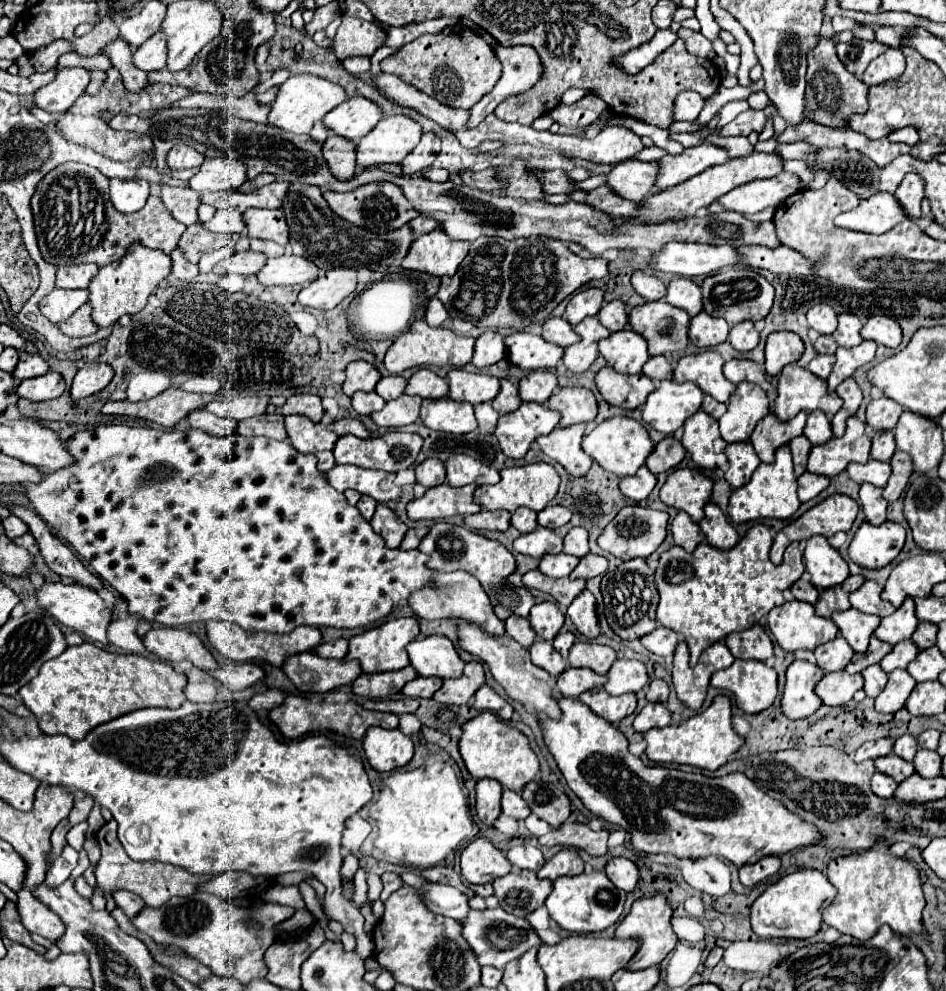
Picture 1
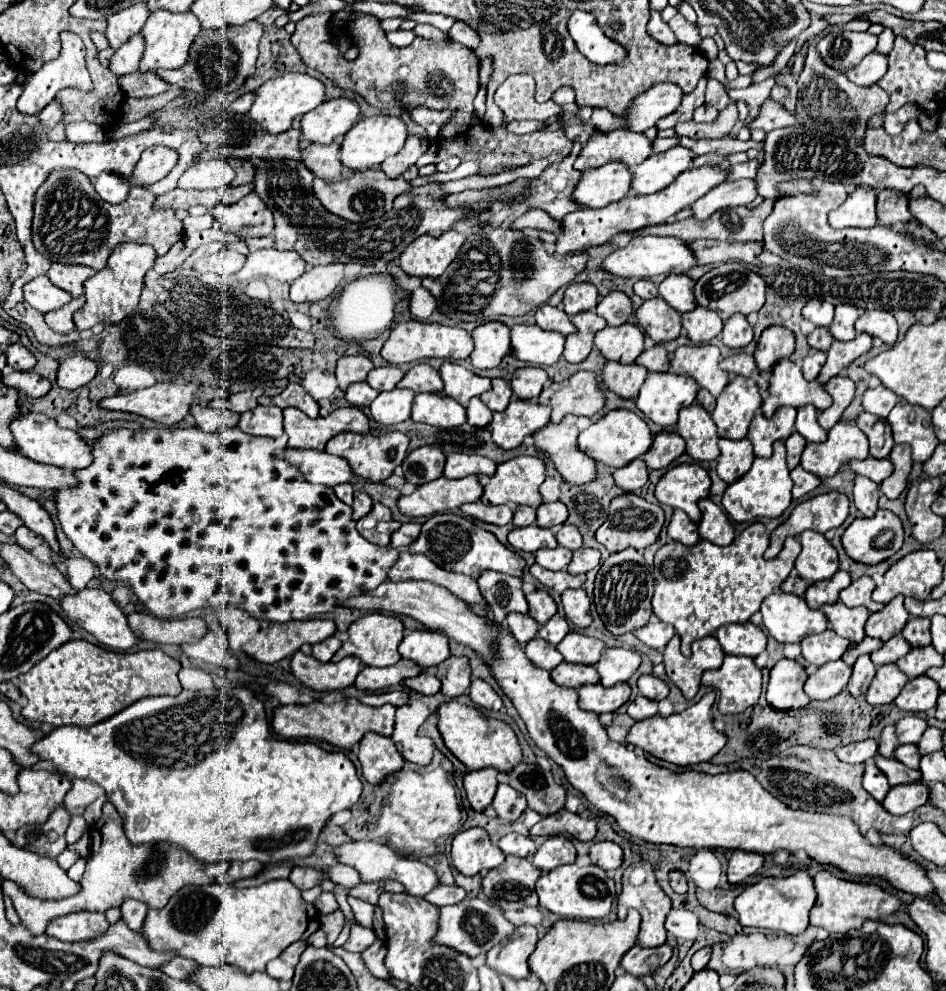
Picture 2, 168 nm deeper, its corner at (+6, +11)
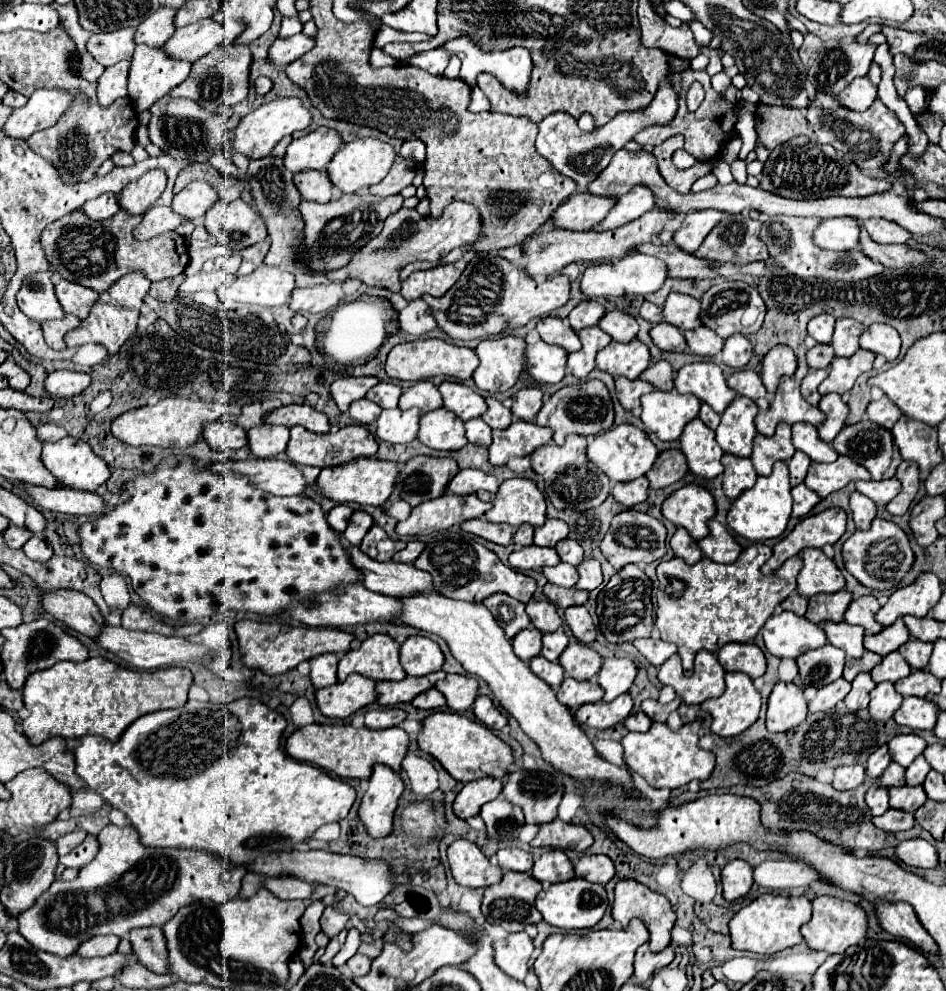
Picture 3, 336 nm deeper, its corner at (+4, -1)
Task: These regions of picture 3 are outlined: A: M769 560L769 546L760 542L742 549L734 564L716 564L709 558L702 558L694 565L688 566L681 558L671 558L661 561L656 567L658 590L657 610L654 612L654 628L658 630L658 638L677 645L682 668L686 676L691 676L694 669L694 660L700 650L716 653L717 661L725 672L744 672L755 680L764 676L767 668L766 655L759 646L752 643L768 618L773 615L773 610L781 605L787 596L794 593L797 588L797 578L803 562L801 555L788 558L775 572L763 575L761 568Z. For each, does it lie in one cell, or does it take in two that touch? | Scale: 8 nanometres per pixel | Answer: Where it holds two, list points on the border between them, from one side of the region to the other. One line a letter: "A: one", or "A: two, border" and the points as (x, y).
A: two, border (751, 643), (731, 641), (725, 643), (717, 653)

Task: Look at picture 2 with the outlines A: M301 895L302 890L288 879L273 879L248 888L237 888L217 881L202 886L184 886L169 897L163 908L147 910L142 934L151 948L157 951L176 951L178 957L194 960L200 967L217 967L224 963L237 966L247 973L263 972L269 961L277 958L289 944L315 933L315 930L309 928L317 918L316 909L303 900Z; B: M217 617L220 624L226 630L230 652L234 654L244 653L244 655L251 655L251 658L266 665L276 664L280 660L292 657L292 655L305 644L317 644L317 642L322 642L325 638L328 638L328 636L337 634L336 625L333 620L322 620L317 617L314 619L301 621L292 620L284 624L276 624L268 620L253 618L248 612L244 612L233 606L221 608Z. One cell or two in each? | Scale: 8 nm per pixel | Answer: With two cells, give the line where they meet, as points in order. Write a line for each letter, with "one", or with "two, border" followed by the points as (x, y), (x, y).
A: one
B: one

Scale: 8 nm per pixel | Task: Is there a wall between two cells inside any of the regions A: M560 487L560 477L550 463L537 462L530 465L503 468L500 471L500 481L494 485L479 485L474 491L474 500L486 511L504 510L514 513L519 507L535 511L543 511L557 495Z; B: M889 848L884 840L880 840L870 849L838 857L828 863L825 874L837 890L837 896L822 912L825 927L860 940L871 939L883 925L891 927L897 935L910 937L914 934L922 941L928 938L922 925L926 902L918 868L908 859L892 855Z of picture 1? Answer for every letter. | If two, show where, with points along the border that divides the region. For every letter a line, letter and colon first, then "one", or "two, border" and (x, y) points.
A: one
B: one

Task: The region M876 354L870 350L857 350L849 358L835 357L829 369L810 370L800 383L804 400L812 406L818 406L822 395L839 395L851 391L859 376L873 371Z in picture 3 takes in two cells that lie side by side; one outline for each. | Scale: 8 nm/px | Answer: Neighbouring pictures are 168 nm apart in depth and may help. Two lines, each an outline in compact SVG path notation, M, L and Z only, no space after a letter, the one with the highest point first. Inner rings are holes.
M860 349L849 358L833 358L829 365L827 378L819 385L818 392L821 395L829 393L843 395L851 391L859 376L867 371L873 371L875 356L876 354L870 350Z
M828 369L810 370L800 383L800 391L804 400L812 406L818 406L821 401L821 393L818 387L827 378Z

